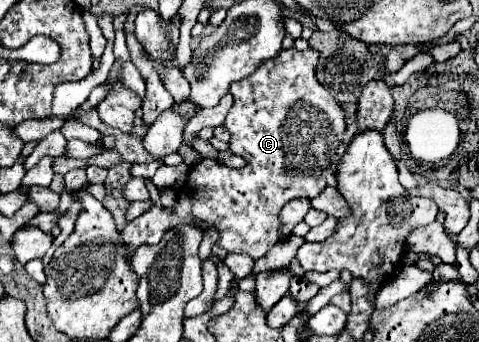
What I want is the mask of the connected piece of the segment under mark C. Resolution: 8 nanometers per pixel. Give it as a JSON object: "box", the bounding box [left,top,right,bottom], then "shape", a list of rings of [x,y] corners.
{"box":[121,47,347,259],"shape":[[[295,47],[281,49],[275,57],[265,59],[251,77],[231,83],[229,93],[233,95],[235,101],[223,125],[231,133],[229,141],[231,151],[241,155],[247,161],[247,165],[243,169],[231,169],[227,165],[207,165],[207,161],[201,161],[203,173],[199,173],[199,163],[193,165],[187,183],[179,193],[179,203],[175,203],[169,209],[153,205],[141,217],[125,225],[121,237],[129,245],[129,253],[143,243],[151,245],[159,243],[163,231],[185,223],[195,225],[197,219],[203,219],[219,229],[221,233],[219,245],[229,253],[245,253],[253,259],[259,259],[273,245],[281,241],[281,221],[279,221],[281,207],[295,197],[319,195],[327,187],[327,177],[337,171],[337,165],[347,149],[347,145],[343,143],[345,113],[341,105],[333,99],[333,95],[317,81],[315,77],[317,63],[319,63],[317,49],[305,49],[305,51],[299,51]]]}

